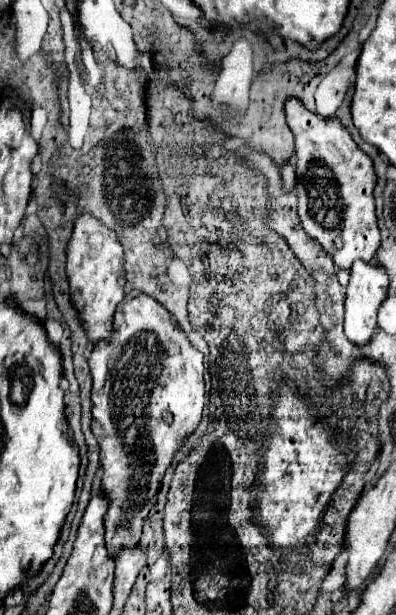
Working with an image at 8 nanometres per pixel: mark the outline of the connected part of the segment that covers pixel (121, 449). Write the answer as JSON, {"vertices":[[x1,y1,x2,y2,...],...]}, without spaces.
{"vertices":[[140,290,128,292,118,304,112,320,112,334,108,340,94,344,88,364,94,382,92,432,100,444,100,462,104,468,102,490,110,500,110,510,104,518,106,546,110,558,114,558,122,544,136,544,140,540,142,524,150,508,156,504,158,488,162,486,162,478,172,464,172,458,202,422,202,410,206,402,204,366,202,354,194,350,186,334,176,324,172,324,170,312]]}

